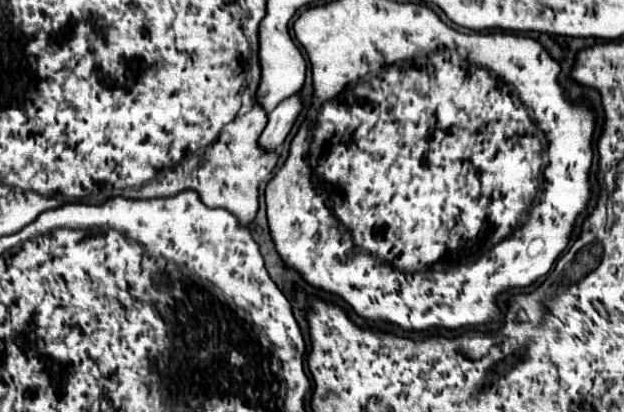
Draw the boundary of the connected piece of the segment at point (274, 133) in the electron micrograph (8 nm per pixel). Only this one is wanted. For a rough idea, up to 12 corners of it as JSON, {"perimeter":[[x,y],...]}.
{"perimeter":[[298,93],[268,113],[260,145],[276,149],[292,131],[304,101]]}

